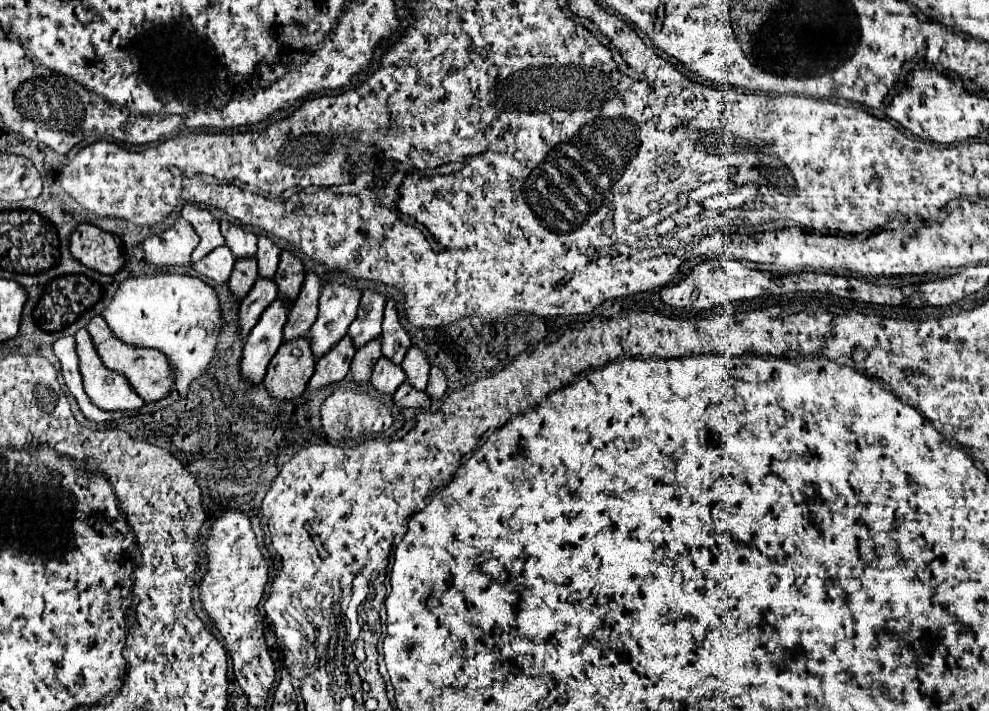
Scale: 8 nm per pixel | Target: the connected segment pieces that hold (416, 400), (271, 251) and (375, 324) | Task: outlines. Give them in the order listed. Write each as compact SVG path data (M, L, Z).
M404 382L392 396L394 404L398 408L424 408L428 410L430 408L430 396L426 392L420 392L416 390L414 386L410 386L408 382Z
M258 236L256 262L260 278L274 278L274 272L278 268L278 258L280 258L278 246L268 236Z
M372 290L362 292L356 320L350 324L350 330L348 330L348 336L356 350L380 336L384 304L386 304L386 298L382 294L372 292Z

